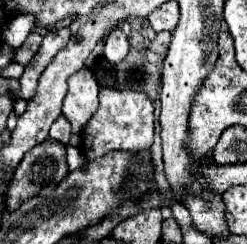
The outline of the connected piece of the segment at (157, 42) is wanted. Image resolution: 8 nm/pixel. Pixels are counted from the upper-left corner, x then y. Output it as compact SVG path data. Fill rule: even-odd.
M160 31L160 33L150 41L148 49L150 49L152 53L166 53L166 49L168 49L168 31Z

